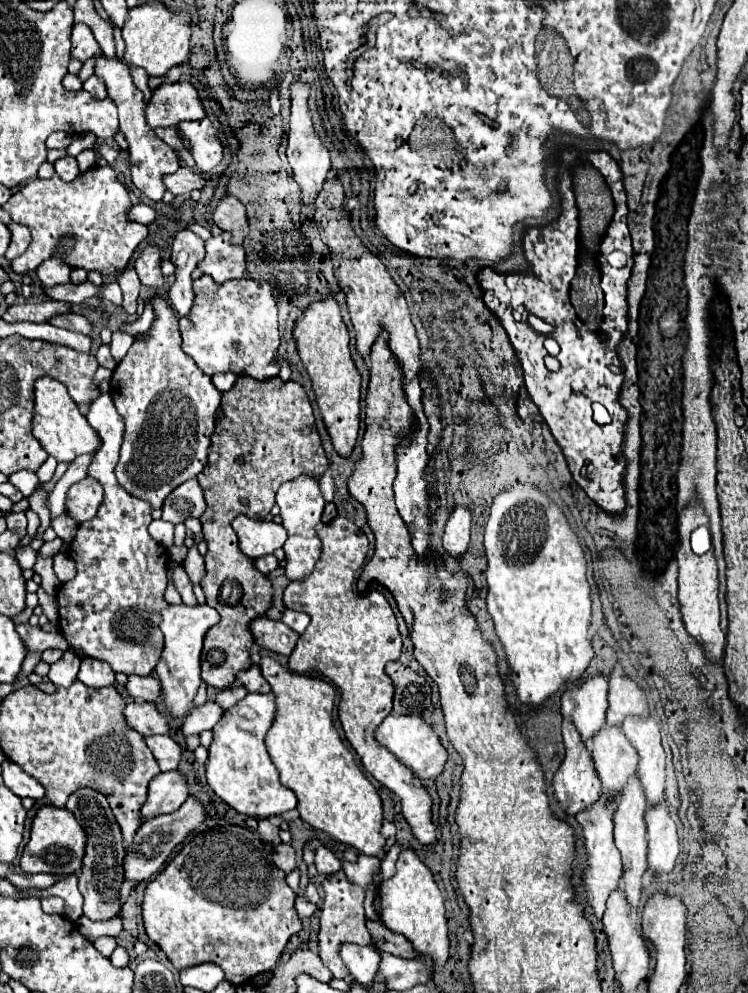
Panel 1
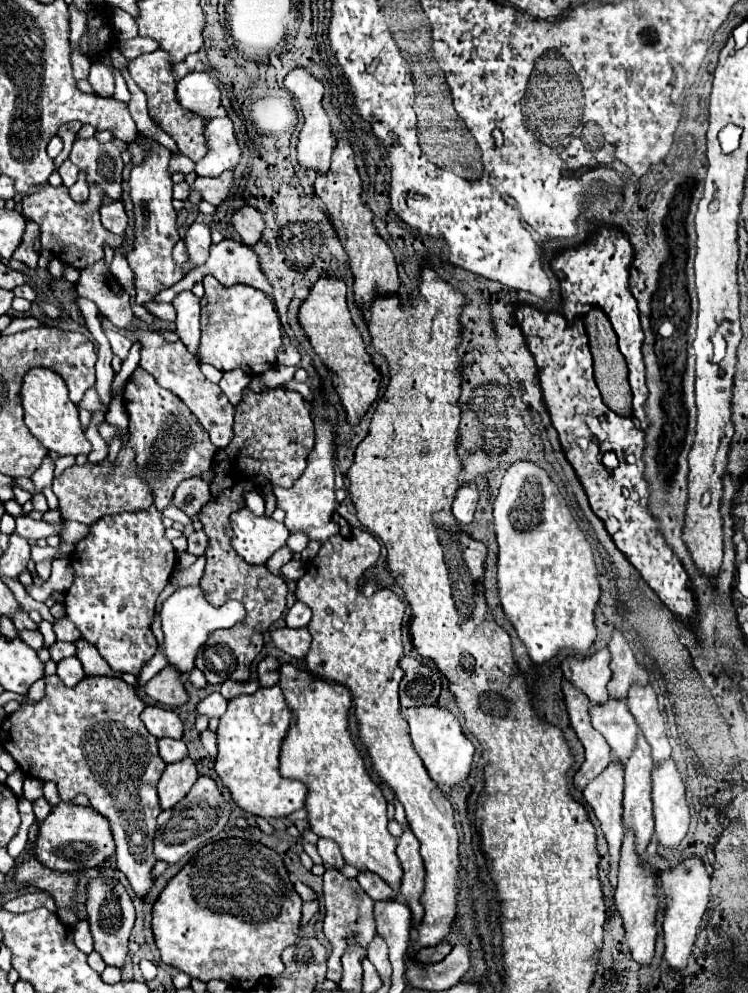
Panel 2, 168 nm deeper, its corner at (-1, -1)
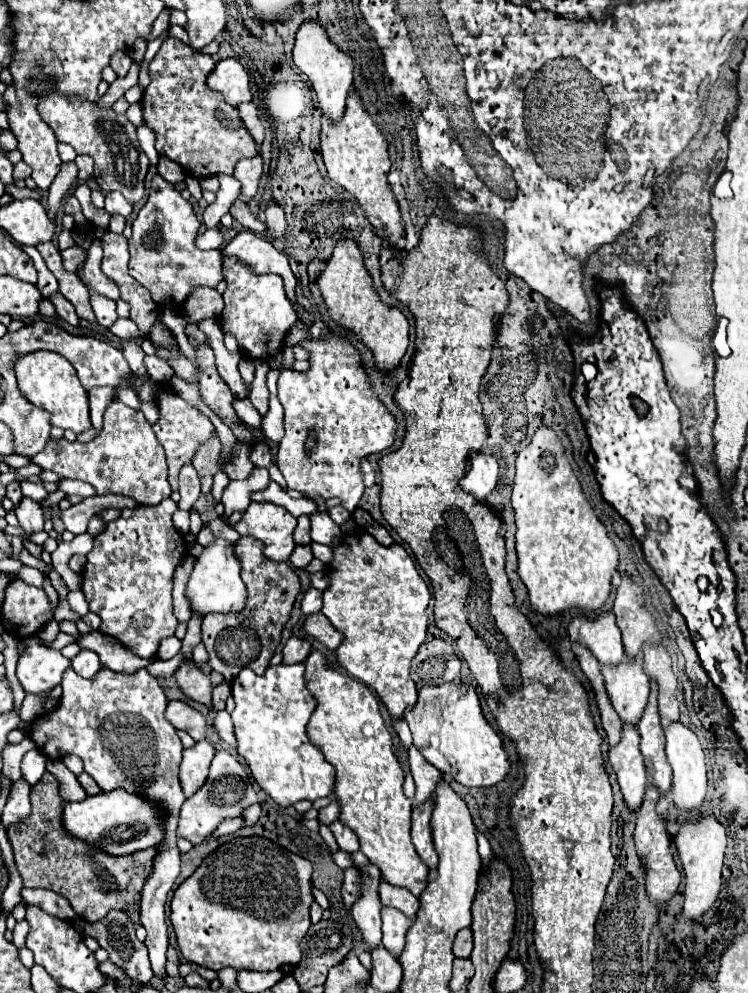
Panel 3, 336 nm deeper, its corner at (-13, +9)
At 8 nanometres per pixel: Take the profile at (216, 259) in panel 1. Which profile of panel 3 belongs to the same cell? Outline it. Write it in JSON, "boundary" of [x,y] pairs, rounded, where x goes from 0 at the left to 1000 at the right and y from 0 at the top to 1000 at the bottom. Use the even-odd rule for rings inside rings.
{"boundary":[[[338,233],[317,235],[295,251],[295,257],[298,259],[317,259],[320,263],[325,263],[344,277],[368,275],[368,277],[378,279],[381,289],[389,291],[389,293],[394,293],[394,289],[397,289],[397,279],[386,269],[384,257],[370,253],[362,243],[357,243],[354,239],[341,237]]]}

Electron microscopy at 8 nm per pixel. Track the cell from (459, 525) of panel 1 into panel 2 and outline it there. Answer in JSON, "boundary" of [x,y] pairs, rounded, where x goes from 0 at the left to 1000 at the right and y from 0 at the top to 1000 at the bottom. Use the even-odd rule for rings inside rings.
{"boundary":[[[632,484],[622,486],[611,492],[611,498],[608,498],[608,505],[606,505],[606,519],[616,529],[630,527],[638,505],[640,505],[640,494],[638,494],[638,488]]]}

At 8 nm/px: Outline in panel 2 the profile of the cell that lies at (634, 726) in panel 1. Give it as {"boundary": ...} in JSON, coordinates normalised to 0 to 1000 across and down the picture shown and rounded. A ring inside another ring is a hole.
{"boundary":[[[846,690],[838,700],[841,714],[846,716],[846,722],[852,724],[854,734],[860,736],[862,744],[873,752],[873,766],[884,768],[894,764],[897,752],[889,740],[889,726],[878,710],[878,700],[868,690]]]}

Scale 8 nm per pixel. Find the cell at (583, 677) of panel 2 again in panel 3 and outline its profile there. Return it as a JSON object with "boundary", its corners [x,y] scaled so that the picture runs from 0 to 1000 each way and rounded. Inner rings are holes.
{"boundary":[[[806,617],[798,623],[769,621],[761,629],[763,648],[782,650],[801,670],[828,670],[836,666],[830,635],[820,617]]]}

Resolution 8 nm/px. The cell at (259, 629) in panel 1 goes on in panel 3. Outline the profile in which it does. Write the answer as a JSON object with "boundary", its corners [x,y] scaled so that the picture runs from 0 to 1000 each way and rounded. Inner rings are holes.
{"boundary":[[[418,617],[408,623],[405,633],[410,639],[416,639],[418,644],[424,644],[426,648],[432,648],[440,654],[448,654],[456,648],[456,637],[448,637],[443,625],[437,621],[432,621],[432,617]]]}

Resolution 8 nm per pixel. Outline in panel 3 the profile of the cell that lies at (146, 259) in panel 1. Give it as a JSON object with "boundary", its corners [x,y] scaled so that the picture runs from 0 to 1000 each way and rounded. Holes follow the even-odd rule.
{"boundary":[[[210,174],[202,182],[197,204],[178,223],[178,237],[172,241],[172,275],[199,291],[210,307],[242,307],[258,289],[287,289],[298,281],[295,255],[261,249],[266,227],[255,204],[242,198],[231,184]]]}

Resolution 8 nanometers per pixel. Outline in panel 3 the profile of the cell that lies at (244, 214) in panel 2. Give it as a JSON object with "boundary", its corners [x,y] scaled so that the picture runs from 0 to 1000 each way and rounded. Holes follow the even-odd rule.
{"boundary":[[[365,204],[365,206],[360,206],[360,208],[354,210],[354,217],[352,217],[352,225],[357,227],[354,239],[357,239],[360,243],[365,243],[365,241],[376,241],[376,239],[378,239],[384,225],[381,225],[381,217],[378,217],[378,210],[376,210],[370,204]]]}

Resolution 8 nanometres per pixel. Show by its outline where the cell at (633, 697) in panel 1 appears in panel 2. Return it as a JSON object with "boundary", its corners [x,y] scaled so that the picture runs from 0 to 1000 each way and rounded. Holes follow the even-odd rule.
{"boundary":[[[820,633],[820,639],[814,644],[814,656],[817,656],[817,676],[820,676],[820,682],[814,686],[814,700],[820,704],[836,704],[846,688],[865,690],[868,678],[862,672],[852,668],[846,654],[841,652],[841,646],[828,633]]]}

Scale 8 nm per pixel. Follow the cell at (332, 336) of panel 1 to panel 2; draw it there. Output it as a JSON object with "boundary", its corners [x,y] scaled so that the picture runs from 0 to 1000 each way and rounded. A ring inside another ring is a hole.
{"boundary":[[[426,279],[413,299],[400,309],[400,325],[413,337],[421,355],[443,374],[445,388],[464,414],[467,426],[469,428],[480,426],[480,422],[488,418],[488,414],[504,400],[509,388],[509,376],[499,368],[491,347],[485,345],[485,339],[475,329],[469,315],[464,311],[464,287],[451,279]]]}

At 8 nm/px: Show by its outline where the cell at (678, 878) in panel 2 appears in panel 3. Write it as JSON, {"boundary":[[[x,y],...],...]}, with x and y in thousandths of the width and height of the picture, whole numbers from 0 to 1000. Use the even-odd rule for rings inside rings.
{"boundary":[[[937,823],[932,829],[918,829],[902,843],[908,867],[916,877],[916,911],[913,923],[932,930],[959,907],[964,897],[964,875],[972,851],[972,835],[953,823]]]}

